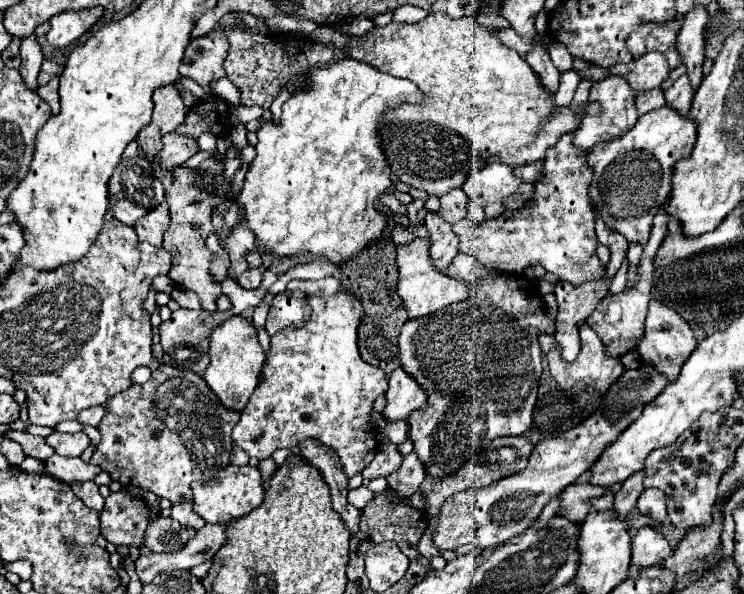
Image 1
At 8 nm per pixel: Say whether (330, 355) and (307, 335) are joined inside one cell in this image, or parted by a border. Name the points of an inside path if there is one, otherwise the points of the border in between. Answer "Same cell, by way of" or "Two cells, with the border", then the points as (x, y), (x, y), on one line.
Same cell, by way of (303, 346)

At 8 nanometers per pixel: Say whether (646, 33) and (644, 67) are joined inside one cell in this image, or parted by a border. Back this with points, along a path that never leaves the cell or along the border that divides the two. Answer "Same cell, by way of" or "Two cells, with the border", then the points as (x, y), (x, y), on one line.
Two cells, with the border (634, 59), (646, 56), (646, 53), (649, 52), (660, 52), (664, 59), (667, 59), (670, 71)

